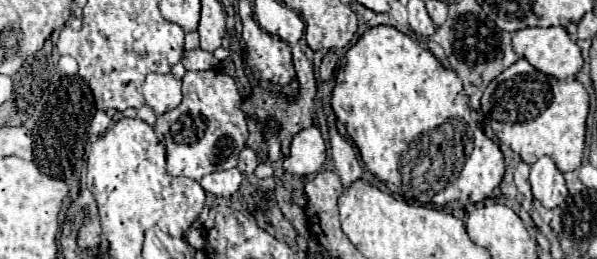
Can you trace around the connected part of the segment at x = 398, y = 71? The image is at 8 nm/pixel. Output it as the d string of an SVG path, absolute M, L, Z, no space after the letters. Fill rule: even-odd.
M390 25L370 27L356 45L344 53L344 65L342 71L336 73L336 85L332 89L332 109L358 147L364 167L390 189L418 205L456 205L456 209L462 209L468 203L490 197L504 177L504 155L500 147L484 135L478 123L472 121L468 95L458 75L442 67L428 49L422 49Z

